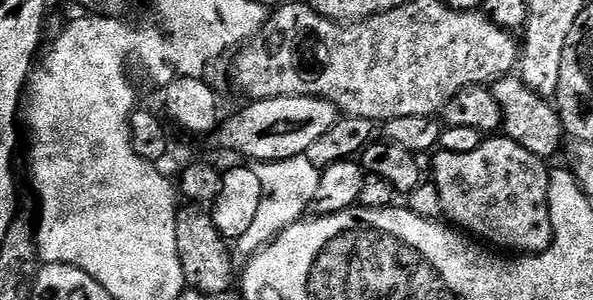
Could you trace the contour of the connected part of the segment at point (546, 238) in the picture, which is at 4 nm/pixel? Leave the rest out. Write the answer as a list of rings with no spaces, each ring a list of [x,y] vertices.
[[[500,137],[485,138],[478,145],[478,149],[470,149],[470,153],[437,150],[431,156],[431,182],[438,185],[447,222],[455,225],[461,232],[504,253],[541,255],[552,246],[552,214],[548,194],[553,176],[548,172],[549,164],[530,153],[530,149],[518,145],[518,141],[507,137],[496,138]]]

